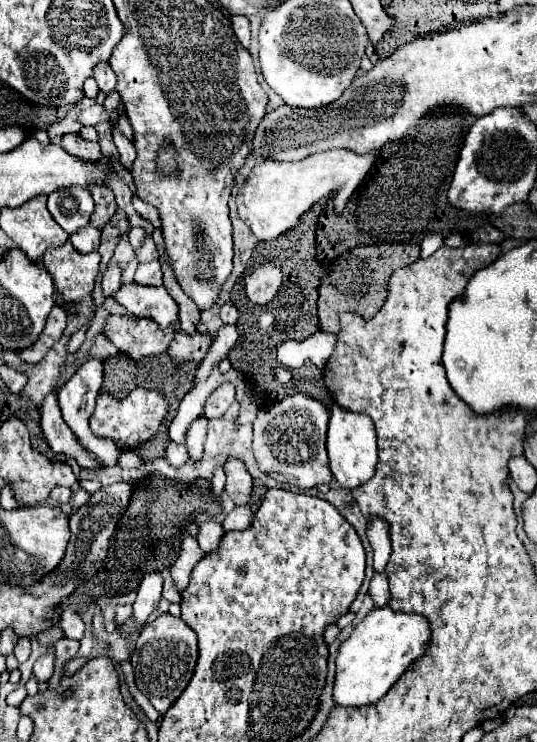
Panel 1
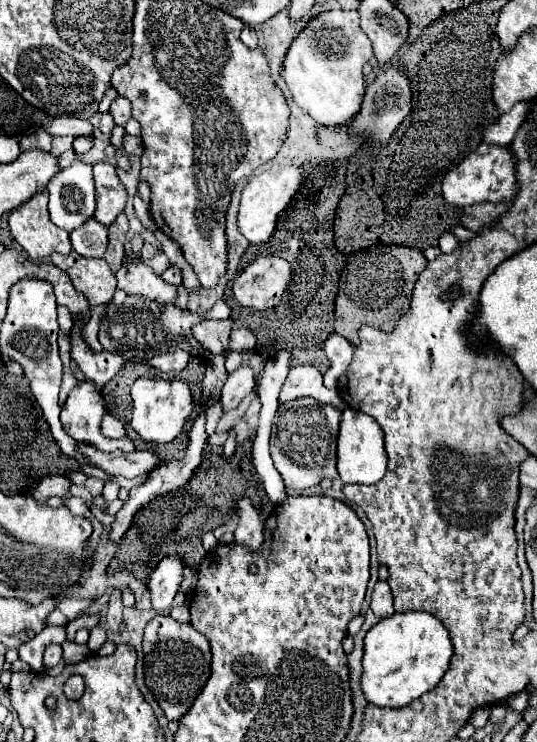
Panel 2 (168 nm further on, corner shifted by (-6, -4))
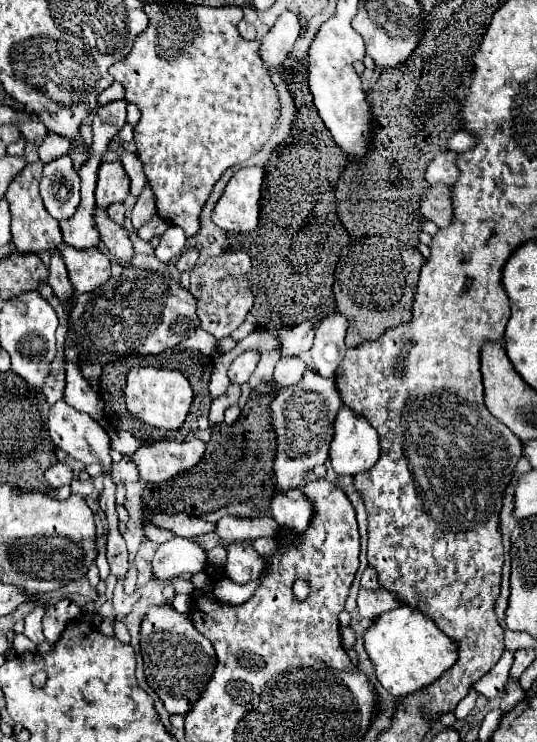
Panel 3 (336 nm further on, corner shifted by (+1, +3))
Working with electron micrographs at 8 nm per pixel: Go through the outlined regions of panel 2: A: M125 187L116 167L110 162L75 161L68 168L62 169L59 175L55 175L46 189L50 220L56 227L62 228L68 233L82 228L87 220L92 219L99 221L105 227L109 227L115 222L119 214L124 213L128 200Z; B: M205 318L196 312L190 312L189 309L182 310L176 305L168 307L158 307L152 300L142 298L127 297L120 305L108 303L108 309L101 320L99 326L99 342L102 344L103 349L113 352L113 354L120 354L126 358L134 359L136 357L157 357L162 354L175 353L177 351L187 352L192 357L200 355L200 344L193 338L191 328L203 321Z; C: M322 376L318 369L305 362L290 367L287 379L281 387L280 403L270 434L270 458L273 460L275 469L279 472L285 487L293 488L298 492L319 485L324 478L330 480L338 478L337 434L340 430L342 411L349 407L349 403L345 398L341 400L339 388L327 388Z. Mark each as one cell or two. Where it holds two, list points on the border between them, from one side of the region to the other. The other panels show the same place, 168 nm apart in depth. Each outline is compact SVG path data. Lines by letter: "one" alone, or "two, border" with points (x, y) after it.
A: two, border (92, 163), (91, 171), (95, 193), (94, 218)
B: one
C: two, border (280, 403), (300, 396), (310, 396), (319, 401), (329, 403), (341, 411)

